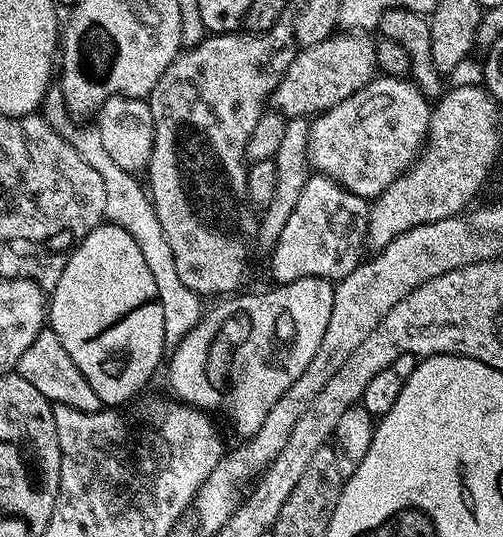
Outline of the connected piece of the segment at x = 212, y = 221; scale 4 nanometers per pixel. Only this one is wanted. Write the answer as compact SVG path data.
M291 21L275 23L267 31L228 33L226 35L208 34L200 39L198 43L188 46L186 50L176 55L169 65L169 69L165 69L165 73L161 73L157 85L153 85L151 90L149 104L153 117L152 155L149 157L145 168L145 176L147 175L145 183L149 188L150 200L155 206L157 221L160 222L165 240L167 240L172 250L172 259L176 262L180 281L182 285L187 286L189 290L200 297L206 297L206 295L227 297L238 292L235 290L243 283L243 274L247 271L247 235L253 234L254 231L256 234L257 231L257 219L256 216L255 219L251 216L253 211L249 206L246 193L246 175L249 166L246 147L253 137L253 129L256 128L259 119L262 118L271 95L277 89L277 85L285 73L285 69L289 69L296 50L295 25Z

